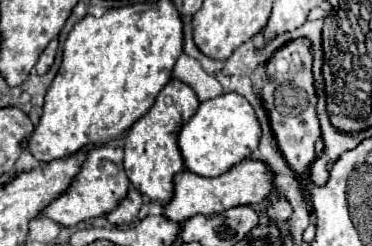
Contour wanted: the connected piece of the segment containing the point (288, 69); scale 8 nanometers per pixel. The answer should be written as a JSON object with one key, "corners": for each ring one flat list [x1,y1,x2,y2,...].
{"corners":[[290,41,280,47,268,61,262,97,270,109,270,123,274,137,288,161,288,165,304,179,306,167,314,161,314,143,320,137,320,123,316,115,316,85,312,75,312,51,308,41]]}

